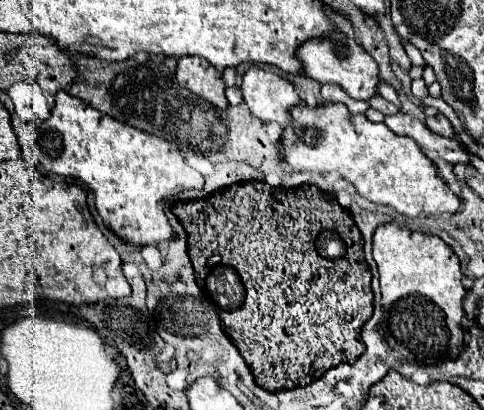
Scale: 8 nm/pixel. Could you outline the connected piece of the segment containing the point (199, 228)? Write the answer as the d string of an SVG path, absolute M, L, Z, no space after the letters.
M237 183L235 187L223 189L215 195L209 195L205 199L199 201L185 201L185 203L175 203L173 205L173 213L177 215L179 223L185 227L187 231L187 241L189 241L189 257L193 261L195 269L205 269L207 259L211 255L221 255L221 261L227 263L227 267L235 267L235 275L239 275L239 283L243 283L243 307L239 307L239 311L231 311L227 313L227 317L221 317L221 325L225 329L225 333L231 337L231 341L235 343L235 347L239 349L241 357L245 359L245 363L251 367L251 373L255 375L255 379L259 381L259 385L265 391L283 391L283 389L293 389L293 387L305 387L313 381L319 379L319 375L323 375L327 369L341 365L341 363L355 363L355 359L359 359L365 351L365 343L361 339L361 327L365 325L365 321L371 319L373 315L373 291L371 291L371 271L369 265L365 263L363 257L363 237L351 237L349 235L361 235L361 233L347 233L347 257L343 259L323 259L317 251L315 251L315 239L321 231L337 231L337 223L355 223L351 213L341 207L337 203L335 197L323 193L317 187L305 185L305 187L295 187L295 189L285 189L285 187L271 187L267 183Z

